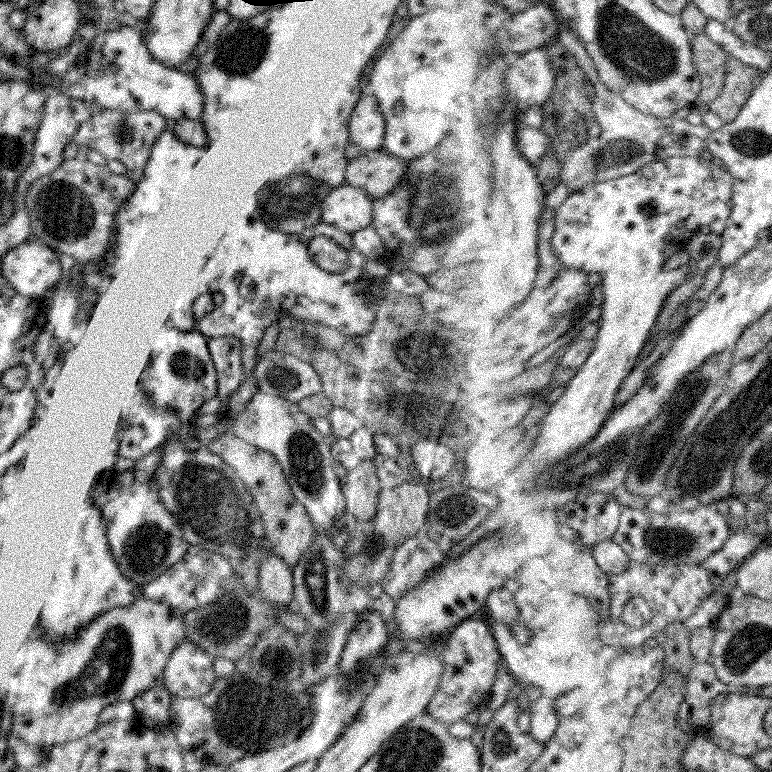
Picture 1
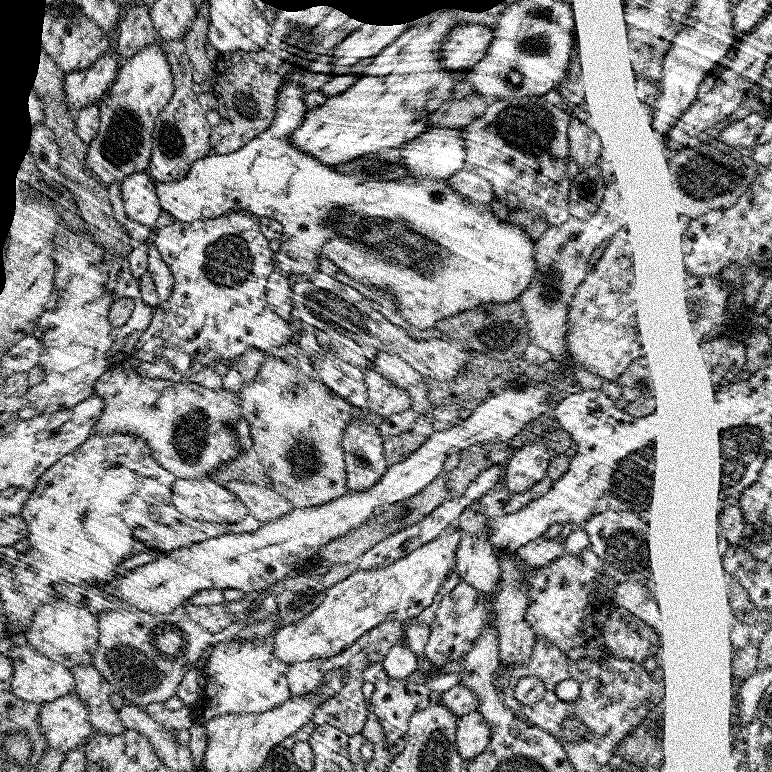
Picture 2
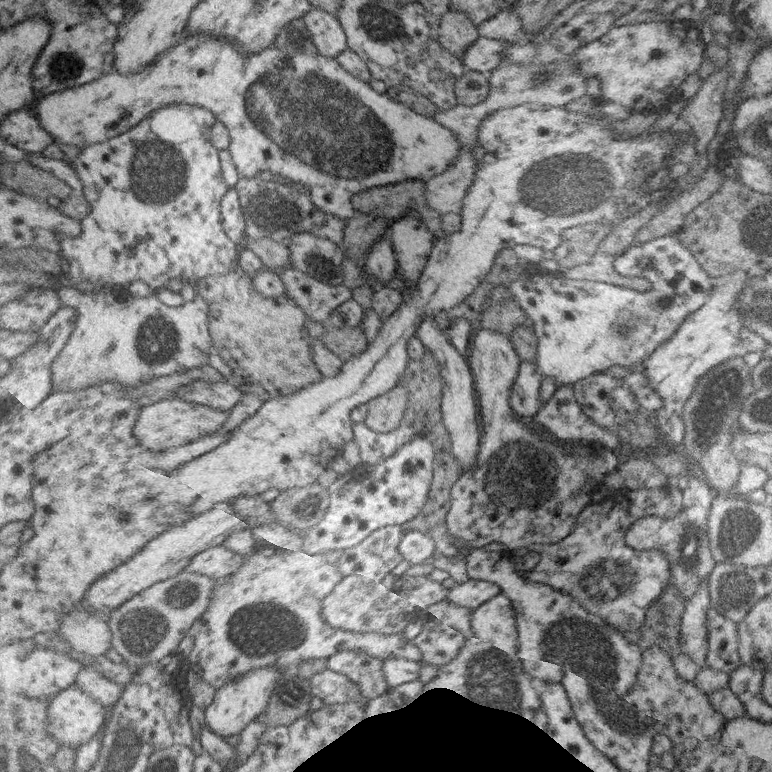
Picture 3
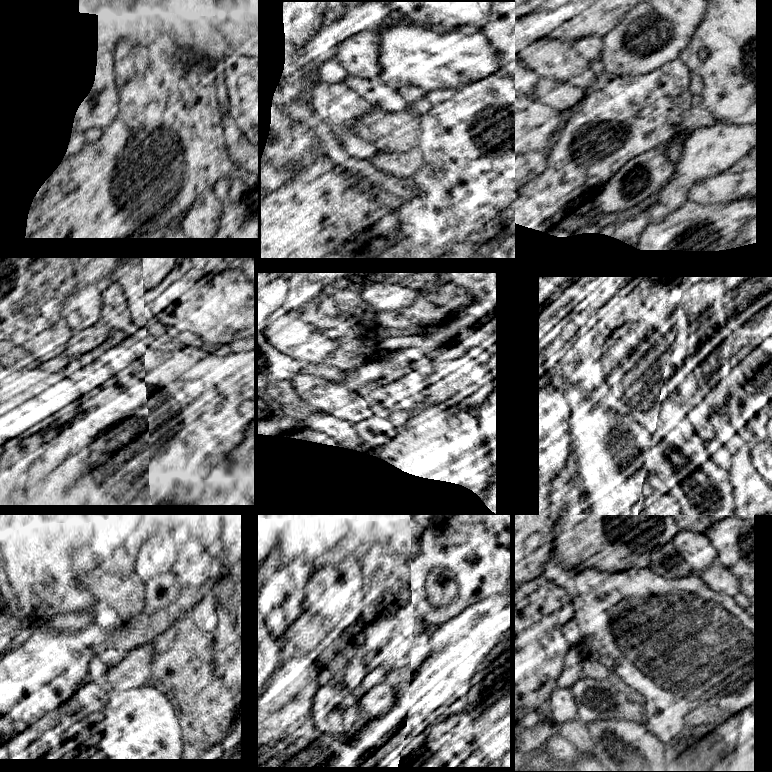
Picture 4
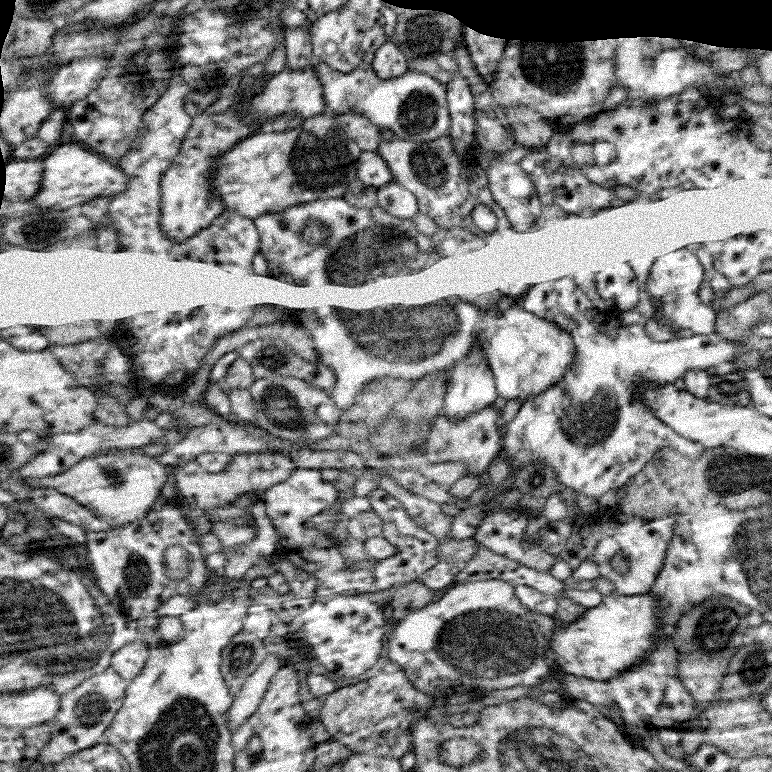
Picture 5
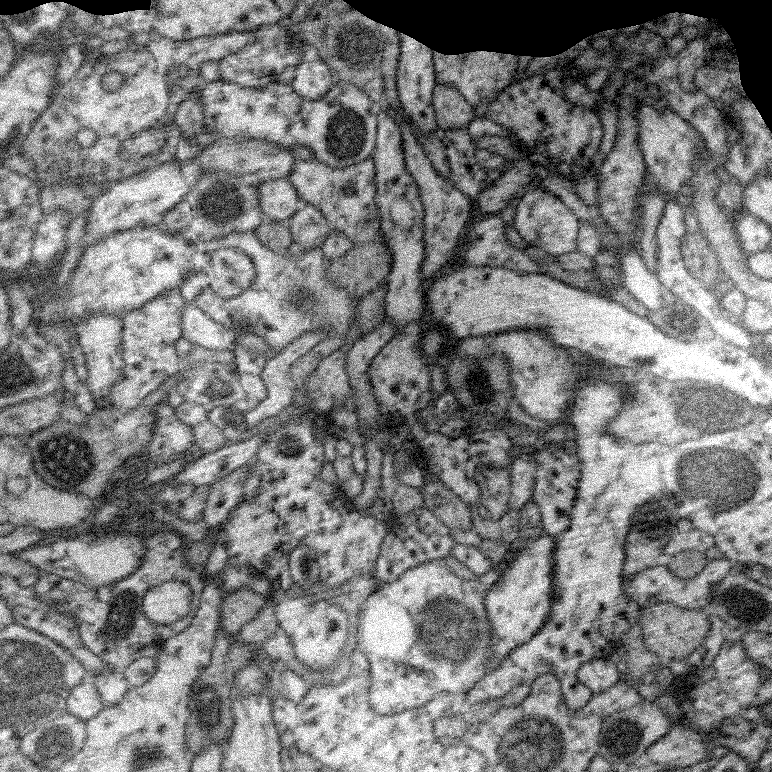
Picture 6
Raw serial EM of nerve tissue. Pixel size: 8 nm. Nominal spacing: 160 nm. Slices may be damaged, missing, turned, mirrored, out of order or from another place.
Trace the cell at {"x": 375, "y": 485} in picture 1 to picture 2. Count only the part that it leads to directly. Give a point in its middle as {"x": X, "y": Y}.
{"x": 397, "y": 449}

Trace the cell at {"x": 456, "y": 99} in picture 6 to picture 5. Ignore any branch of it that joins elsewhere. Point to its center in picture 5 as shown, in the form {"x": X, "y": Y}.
{"x": 532, "y": 129}

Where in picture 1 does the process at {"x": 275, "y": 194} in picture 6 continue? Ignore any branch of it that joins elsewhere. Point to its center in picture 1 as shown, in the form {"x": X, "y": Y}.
{"x": 344, "y": 207}

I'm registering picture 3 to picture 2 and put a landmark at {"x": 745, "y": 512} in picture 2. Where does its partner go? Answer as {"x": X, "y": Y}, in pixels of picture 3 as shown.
{"x": 673, "y": 374}

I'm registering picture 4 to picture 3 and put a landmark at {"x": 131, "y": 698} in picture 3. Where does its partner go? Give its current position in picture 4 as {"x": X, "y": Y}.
{"x": 611, "y": 104}

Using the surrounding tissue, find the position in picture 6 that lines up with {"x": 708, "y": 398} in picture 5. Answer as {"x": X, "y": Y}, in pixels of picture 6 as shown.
{"x": 675, "y": 333}

